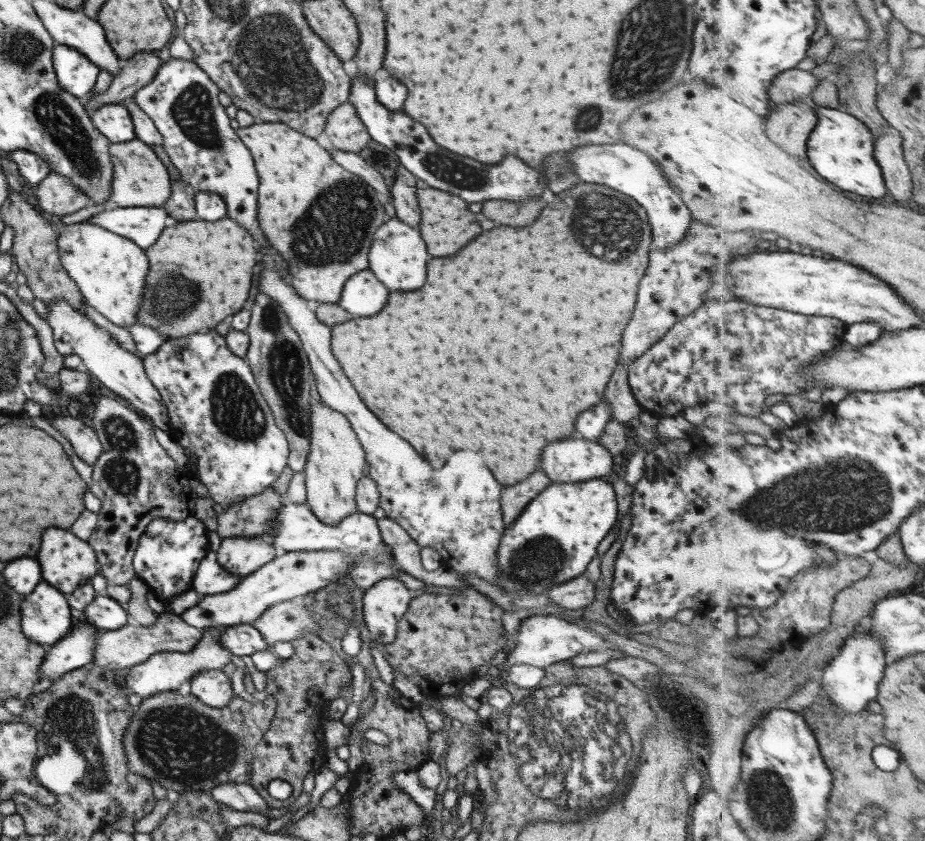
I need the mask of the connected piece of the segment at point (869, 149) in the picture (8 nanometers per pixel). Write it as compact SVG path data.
M814 104L820 113L821 121L809 142L810 164L844 190L870 198L884 198L889 195L889 185L885 171L875 153L877 136L860 118L848 110L840 110Z

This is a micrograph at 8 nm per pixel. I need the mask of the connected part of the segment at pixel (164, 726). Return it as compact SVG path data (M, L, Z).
M176 691L162 692L144 699L138 711L131 718L130 726L127 726L123 736L124 750L127 754L128 766L132 772L146 777L148 780L158 781L166 790L176 790L178 793L194 792L194 791L210 791L212 787L218 786L220 783L246 783L249 782L251 775L251 760L253 759L253 748L262 740L267 729L270 728L273 721L277 702L274 697L269 697L266 701L249 702L239 697L234 697L225 707L216 708L204 704L196 696L181 696Z

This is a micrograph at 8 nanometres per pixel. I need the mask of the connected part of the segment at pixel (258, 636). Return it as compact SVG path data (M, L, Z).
M251 623L223 627L221 645L236 656L250 656L261 650L272 650L270 646L267 646L263 634Z

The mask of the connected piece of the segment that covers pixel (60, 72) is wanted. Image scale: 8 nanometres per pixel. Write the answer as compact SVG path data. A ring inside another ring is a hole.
M56 44L52 51L58 85L78 99L86 98L94 89L100 68L85 54L65 44Z

